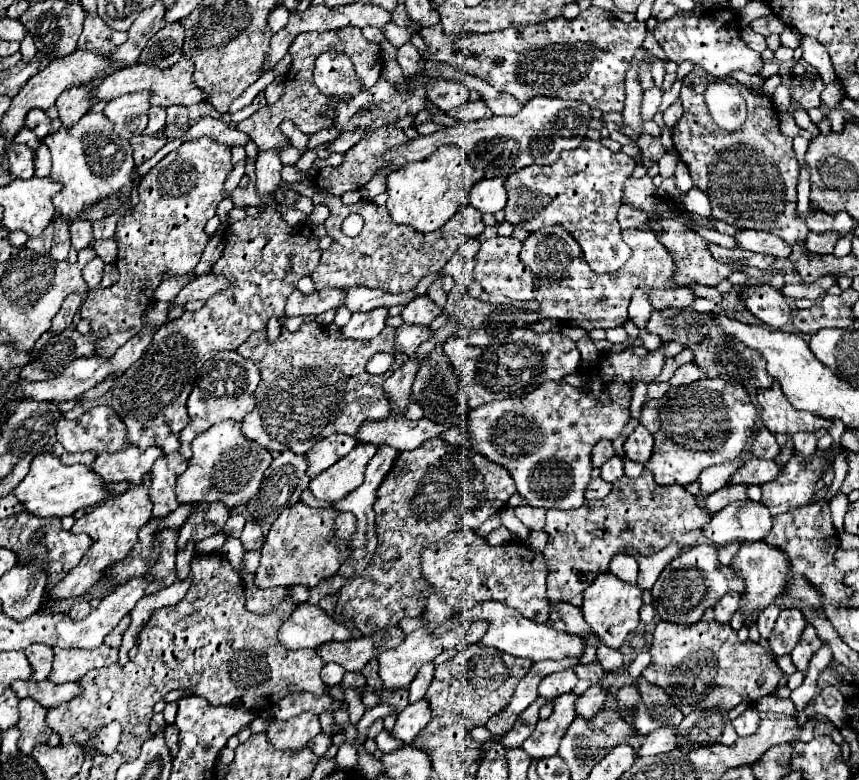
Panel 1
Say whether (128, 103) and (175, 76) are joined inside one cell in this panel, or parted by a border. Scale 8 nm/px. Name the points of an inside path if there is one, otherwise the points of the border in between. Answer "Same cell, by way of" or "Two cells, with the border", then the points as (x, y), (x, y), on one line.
Two cells, with the border (107, 102), (123, 96), (123, 94), (151, 91), (152, 98), (150, 103), (152, 106)

